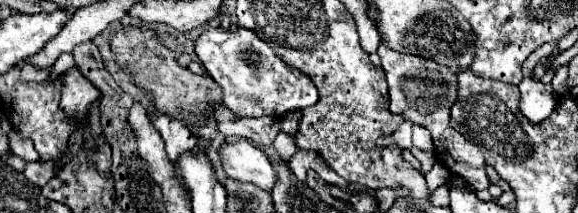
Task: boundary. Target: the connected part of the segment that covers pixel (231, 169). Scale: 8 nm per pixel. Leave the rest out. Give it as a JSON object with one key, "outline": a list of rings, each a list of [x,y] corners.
{"outline":[[[226,142],[220,148],[222,164],[228,174],[228,178],[238,182],[250,182],[266,192],[272,192],[278,174],[274,172],[274,166],[270,164],[270,158],[254,144],[250,142]]]}

